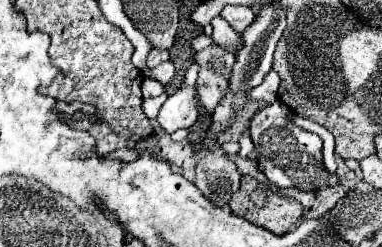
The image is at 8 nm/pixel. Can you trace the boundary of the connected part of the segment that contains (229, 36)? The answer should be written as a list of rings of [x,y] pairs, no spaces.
[[[215,16],[211,20],[211,26],[213,26],[213,36],[211,38],[219,46],[223,46],[223,48],[227,48],[231,52],[237,52],[241,48],[241,36],[227,24],[227,20],[223,20],[221,16]]]

